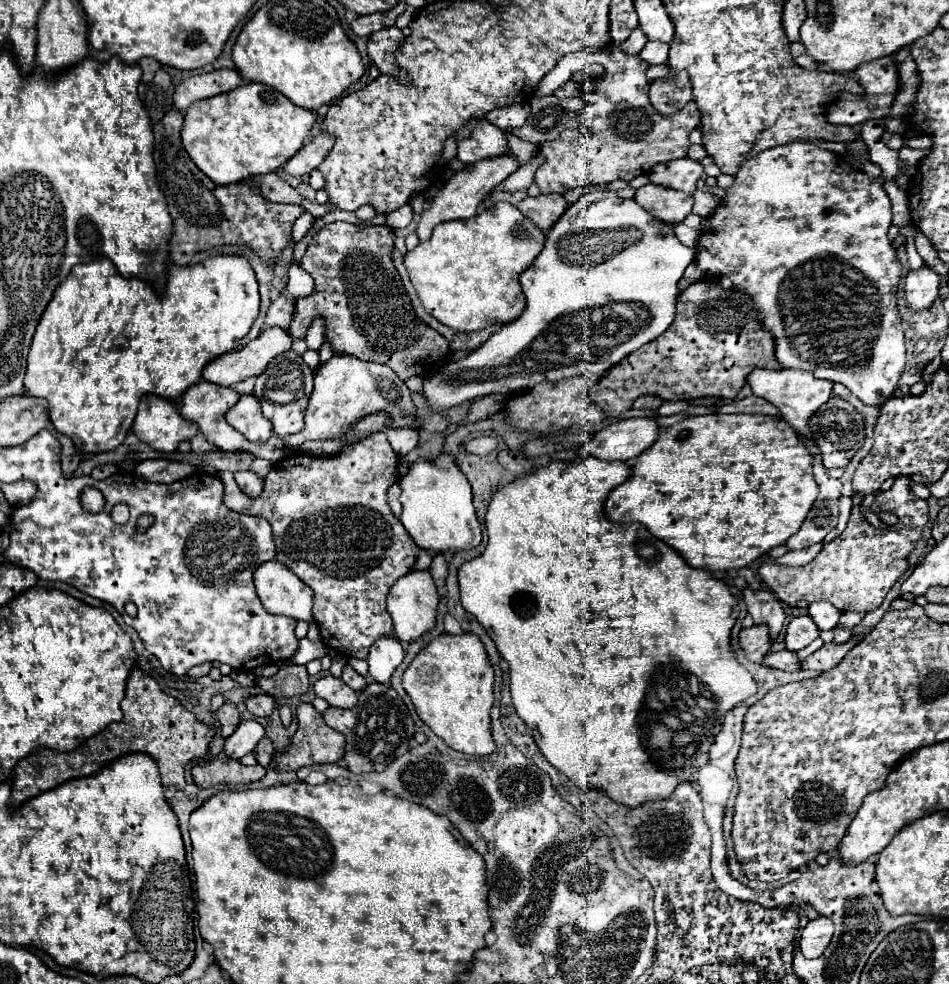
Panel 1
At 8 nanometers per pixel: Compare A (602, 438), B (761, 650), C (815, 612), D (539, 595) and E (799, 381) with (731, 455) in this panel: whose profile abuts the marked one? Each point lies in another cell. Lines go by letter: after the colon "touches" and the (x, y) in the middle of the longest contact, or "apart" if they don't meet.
A: touches (650, 446)
B: apart
C: apart
D: touches (647, 529)
E: touches (790, 426)

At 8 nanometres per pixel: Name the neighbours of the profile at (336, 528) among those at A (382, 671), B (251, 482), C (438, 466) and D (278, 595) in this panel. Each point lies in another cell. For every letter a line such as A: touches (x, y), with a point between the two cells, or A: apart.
A: touches (375, 642)
B: touches (244, 492)
C: touches (408, 534)
D: touches (302, 581)

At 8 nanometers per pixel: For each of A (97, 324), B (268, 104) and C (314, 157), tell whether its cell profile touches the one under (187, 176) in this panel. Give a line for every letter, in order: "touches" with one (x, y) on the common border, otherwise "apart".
A: touches (178, 265)
B: touches (196, 164)
C: apart

